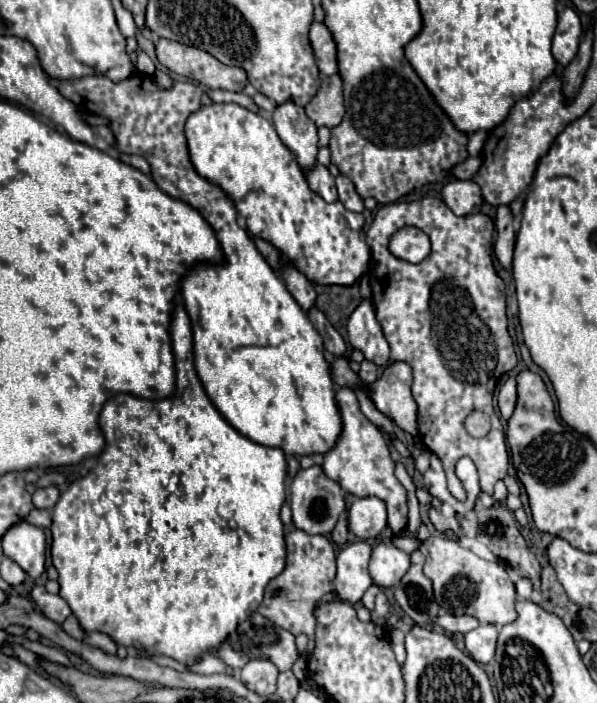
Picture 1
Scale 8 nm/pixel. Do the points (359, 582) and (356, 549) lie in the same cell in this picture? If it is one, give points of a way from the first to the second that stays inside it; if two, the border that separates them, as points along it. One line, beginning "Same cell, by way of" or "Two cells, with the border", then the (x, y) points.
Same cell, by way of (354, 564)

